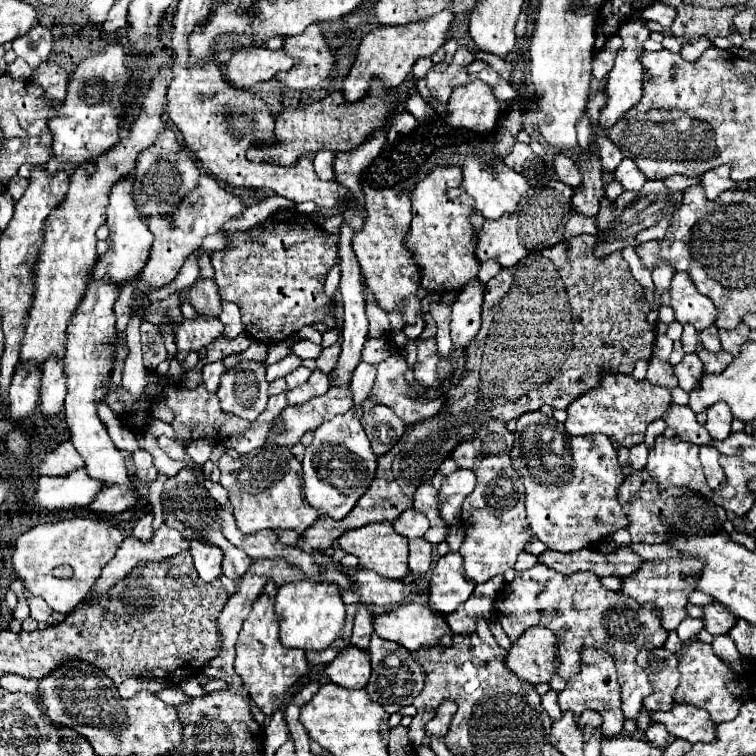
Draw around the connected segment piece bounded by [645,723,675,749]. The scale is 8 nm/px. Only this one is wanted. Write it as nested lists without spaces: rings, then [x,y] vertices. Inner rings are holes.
[[[653,723],[653,725],[647,729],[645,737],[647,737],[649,743],[653,743],[653,745],[657,745],[657,747],[661,747],[661,749],[665,749],[667,745],[671,745],[671,743],[675,741],[673,737],[667,735],[665,727],[661,727],[661,725],[657,725],[657,723]]]

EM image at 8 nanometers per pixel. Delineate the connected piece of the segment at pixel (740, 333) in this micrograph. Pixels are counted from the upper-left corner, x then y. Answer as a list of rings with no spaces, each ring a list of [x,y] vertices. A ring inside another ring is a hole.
[[[739,323],[733,331],[719,331],[719,337],[723,349],[729,351],[731,355],[737,355],[741,351],[741,345],[749,339],[749,327]]]

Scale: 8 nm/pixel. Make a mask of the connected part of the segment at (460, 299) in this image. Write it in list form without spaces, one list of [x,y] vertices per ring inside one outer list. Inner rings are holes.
[[[473,279],[457,295],[451,313],[451,339],[457,347],[467,347],[481,327],[481,305],[483,305],[483,283]]]

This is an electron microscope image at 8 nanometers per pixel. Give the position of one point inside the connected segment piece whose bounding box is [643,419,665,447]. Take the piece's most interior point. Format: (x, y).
(657, 427)

